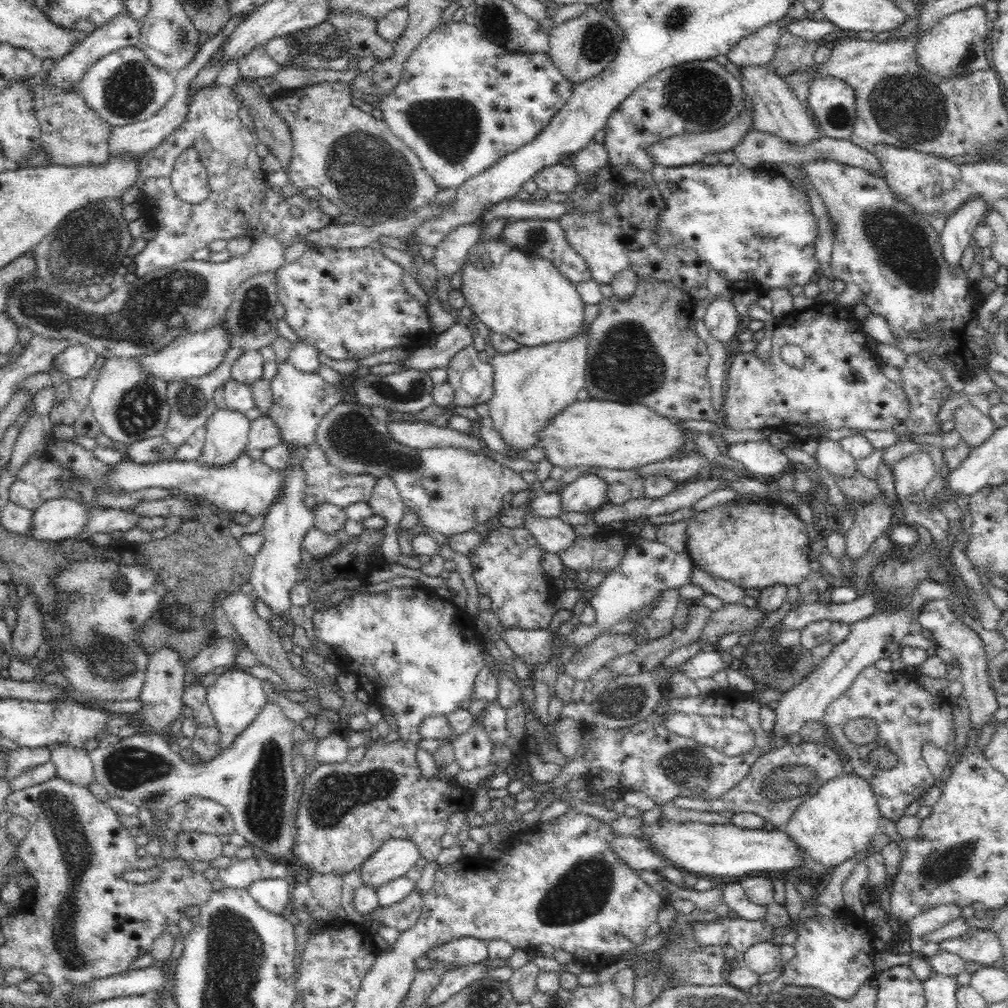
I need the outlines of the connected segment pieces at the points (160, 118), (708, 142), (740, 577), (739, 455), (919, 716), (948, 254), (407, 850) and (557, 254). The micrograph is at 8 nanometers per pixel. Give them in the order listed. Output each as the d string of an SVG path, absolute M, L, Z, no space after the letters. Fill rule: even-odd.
M242 14L233 15L224 29L216 36L204 39L204 44L201 45L199 51L194 55L194 58L192 58L186 66L182 66L182 68L180 68L179 74L176 76L174 81L176 88L174 89L172 98L170 98L170 100L168 100L168 102L158 110L158 112L156 112L156 116L152 116L152 118L148 118L148 120L126 124L126 126L112 127L111 136L108 139L110 154L127 154L127 156L138 158L138 156L142 156L142 154L156 148L165 138L168 138L170 134L172 134L184 121L187 120L189 111L187 87L196 77L198 71L210 60L212 55L220 51L219 48L224 42L225 37L230 35L245 17L246 16Z
M745 106L745 109L740 113L740 116L732 121L730 124L719 128L718 130L708 131L705 133L682 133L673 137L664 138L650 144L646 148L646 155L648 159L652 161L654 165L660 165L665 167L686 166L694 164L695 162L701 162L702 158L710 152L726 152L726 150L732 150L734 146L740 144L744 134L752 128L752 115L750 115L750 109Z
M782 503L739 507L719 505L694 514L688 520L687 553L702 571L743 589L773 584L798 586L812 572L807 525Z
M768 439L731 442L727 447L727 453L734 460L760 476L784 473L784 468L791 462L784 451L776 449Z
M874 665L866 667L855 682L836 698L824 716L824 724L830 730L842 752L845 753L853 772L871 783L876 795L879 811L884 819L898 822L905 814L905 808L920 799L932 785L938 784L921 756L923 742L930 741L950 753L955 740L954 716L945 709L942 694L931 694L904 671L888 672L876 669ZM855 719L874 719L878 725L878 737L874 742L858 746L844 735L846 723ZM878 747L890 748L898 757L894 768L874 768L868 760L868 754Z
M972 199L966 202L956 214L946 220L941 233L943 258L951 268L958 268L965 251L974 246L972 236L974 230L985 220L990 207L984 199Z
M390 838L361 864L363 884L378 888L384 882L405 875L421 854L418 845L406 838Z
M512 219L507 220L502 234L499 237L511 248L516 248L525 254L538 256L544 258L554 264L554 267L565 277L574 284L582 282L590 282L594 277L588 269L588 263L584 261L584 257L578 255L560 225L558 219Z

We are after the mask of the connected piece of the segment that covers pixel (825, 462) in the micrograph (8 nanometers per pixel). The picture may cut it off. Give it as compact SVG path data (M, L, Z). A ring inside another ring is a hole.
M820 438L818 451L814 455L821 468L826 469L834 477L855 477L861 471L856 459L846 452L839 442L828 438Z

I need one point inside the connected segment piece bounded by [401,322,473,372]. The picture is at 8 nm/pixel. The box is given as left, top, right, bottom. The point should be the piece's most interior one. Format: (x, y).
(457, 337)

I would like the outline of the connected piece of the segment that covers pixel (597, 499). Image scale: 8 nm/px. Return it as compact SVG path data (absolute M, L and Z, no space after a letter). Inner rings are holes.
M584 472L562 490L562 510L565 512L583 512L598 510L605 501L609 485L596 473Z

